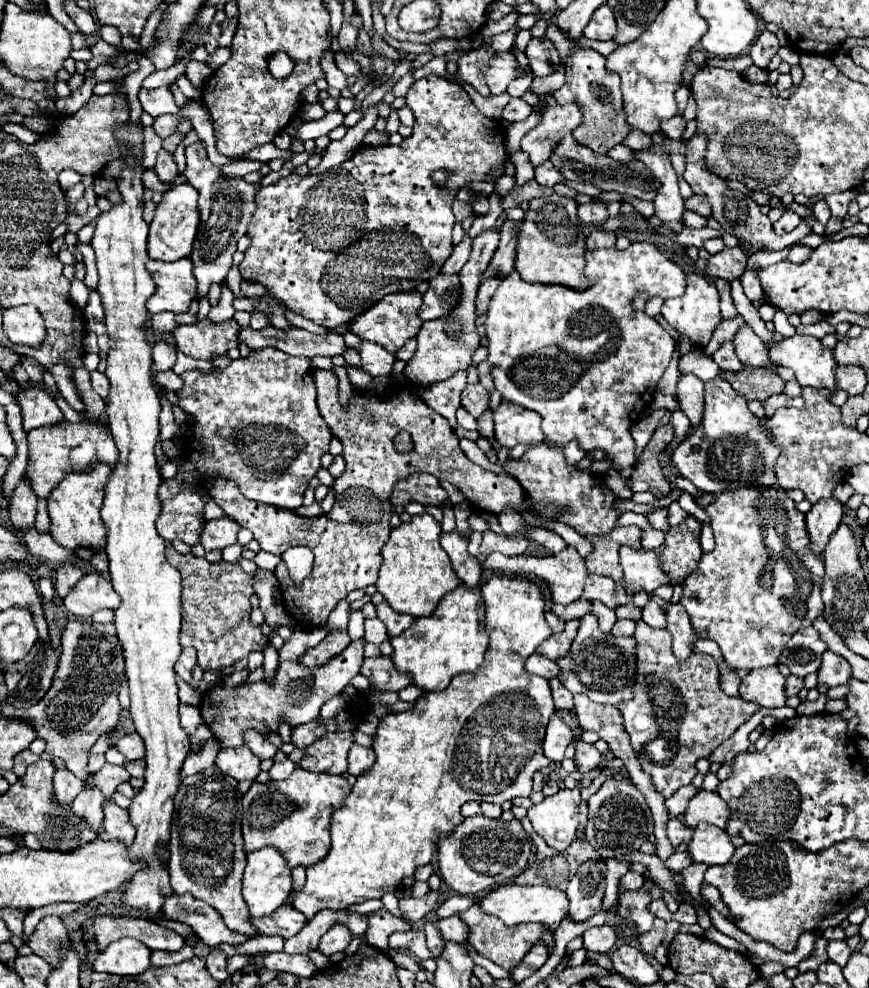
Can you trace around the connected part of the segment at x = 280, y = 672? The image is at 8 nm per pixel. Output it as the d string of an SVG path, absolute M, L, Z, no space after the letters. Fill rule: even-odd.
M364 639L350 643L340 655L330 659L324 667L302 667L296 661L282 661L276 669L276 675L272 681L260 679L260 681L244 681L240 685L226 685L218 681L212 689L208 689L202 695L200 711L204 723L210 727L212 735L220 741L224 747L238 747L244 745L244 733L248 729L256 729L264 739L270 737L270 733L278 735L280 723L288 721L290 727L296 727L300 723L308 723L310 719L318 717L320 707L342 693L342 689L352 681L354 675L360 673L360 665L364 661Z

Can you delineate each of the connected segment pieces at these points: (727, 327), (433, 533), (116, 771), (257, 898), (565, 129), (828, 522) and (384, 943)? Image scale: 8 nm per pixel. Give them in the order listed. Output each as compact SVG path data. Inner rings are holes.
M740 315L734 319L723 320L715 330L708 345L703 349L703 353L711 357L723 343L731 341L738 329L744 325L745 321Z
M428 513L392 529L390 539L382 547L382 567L376 589L394 611L412 615L414 619L428 617L438 601L460 585L446 551L440 547L440 535L440 523Z
M104 765L100 771L96 773L90 773L86 783L92 783L92 787L100 789L104 799L106 801L112 801L112 795L116 793L116 787L124 781L130 781L130 775L124 767L118 767L118 765Z
M264 847L264 849L258 849L254 853L248 853L248 863L246 863L246 869L244 869L242 895L244 895L244 901L248 905L250 915L254 919L272 915L276 911L276 907L280 907L286 901L290 891L292 891L290 869L288 869L288 865L284 863L282 855L276 849Z
M544 105L542 121L530 129L522 139L522 151L528 153L530 163L538 167L544 163L556 141L560 141L566 133L572 133L582 121L582 113L576 105Z
M836 497L820 499L820 503L814 503L812 509L806 513L806 527L812 539L812 551L822 553L830 535L840 525L844 513L844 505Z
M382 907L376 913L368 915L368 931L366 931L366 941L370 945L376 945L382 951L388 951L388 937L394 931L408 931L410 925L404 923L400 917L392 915L386 907Z

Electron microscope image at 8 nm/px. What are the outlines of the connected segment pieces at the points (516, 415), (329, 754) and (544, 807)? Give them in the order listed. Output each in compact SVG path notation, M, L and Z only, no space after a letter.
M506 399L494 411L494 431L496 441L508 449L520 443L526 447L544 443L544 433L540 429L540 415L520 405L514 405Z
M352 731L326 733L304 751L300 767L312 773L342 775L348 771L350 745L352 745Z
M585 776L576 789L560 789L556 795L550 795L542 803L528 809L528 819L532 821L534 831L544 837L552 849L564 851L574 841L578 827L578 803L582 800L581 791L592 781Z

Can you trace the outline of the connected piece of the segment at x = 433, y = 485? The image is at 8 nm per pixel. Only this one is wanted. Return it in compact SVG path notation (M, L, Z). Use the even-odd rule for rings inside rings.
M416 473L408 479L396 483L392 493L392 503L396 507L404 507L408 503L422 503L422 505L436 505L440 509L448 503L448 493L442 489L438 479L428 473Z

